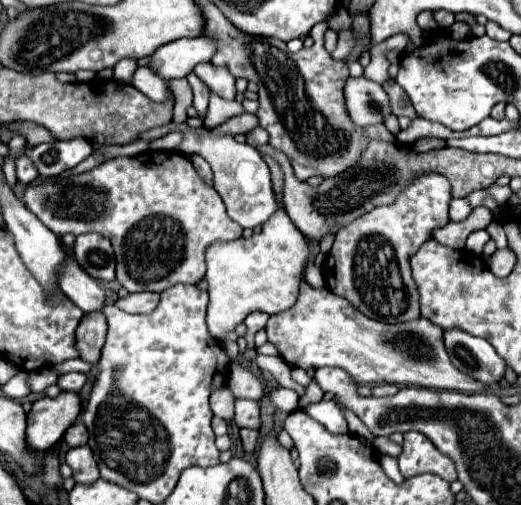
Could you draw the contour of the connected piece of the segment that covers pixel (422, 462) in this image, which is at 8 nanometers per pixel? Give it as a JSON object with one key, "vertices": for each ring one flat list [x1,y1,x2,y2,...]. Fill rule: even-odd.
{"vertices":[[418,431,404,433,404,445,398,457,398,465,400,465,400,473,406,479,422,473,434,473,446,481,456,479,456,469,452,459,442,455,434,447,434,443]]}

